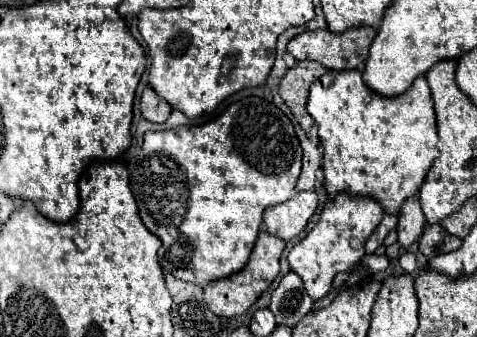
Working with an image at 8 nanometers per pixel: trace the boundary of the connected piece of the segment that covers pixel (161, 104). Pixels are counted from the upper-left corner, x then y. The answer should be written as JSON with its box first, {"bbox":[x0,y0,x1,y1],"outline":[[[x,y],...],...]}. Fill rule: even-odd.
{"bbox":[141,86,171,124],"outline":[[[147,86],[141,98],[141,114],[149,122],[163,124],[171,114],[171,106],[163,98],[159,98],[151,86]]]}

